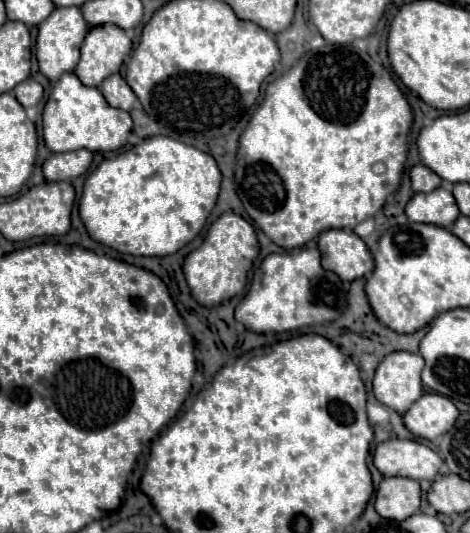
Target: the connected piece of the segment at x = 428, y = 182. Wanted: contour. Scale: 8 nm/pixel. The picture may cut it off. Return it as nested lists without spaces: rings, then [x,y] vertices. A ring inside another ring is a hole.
[[[422,163],[412,167],[410,179],[412,179],[412,189],[418,191],[418,193],[420,193],[420,191],[428,193],[428,191],[434,191],[436,187],[442,185],[442,179],[440,179],[432,169],[428,169],[428,167],[422,165]]]

